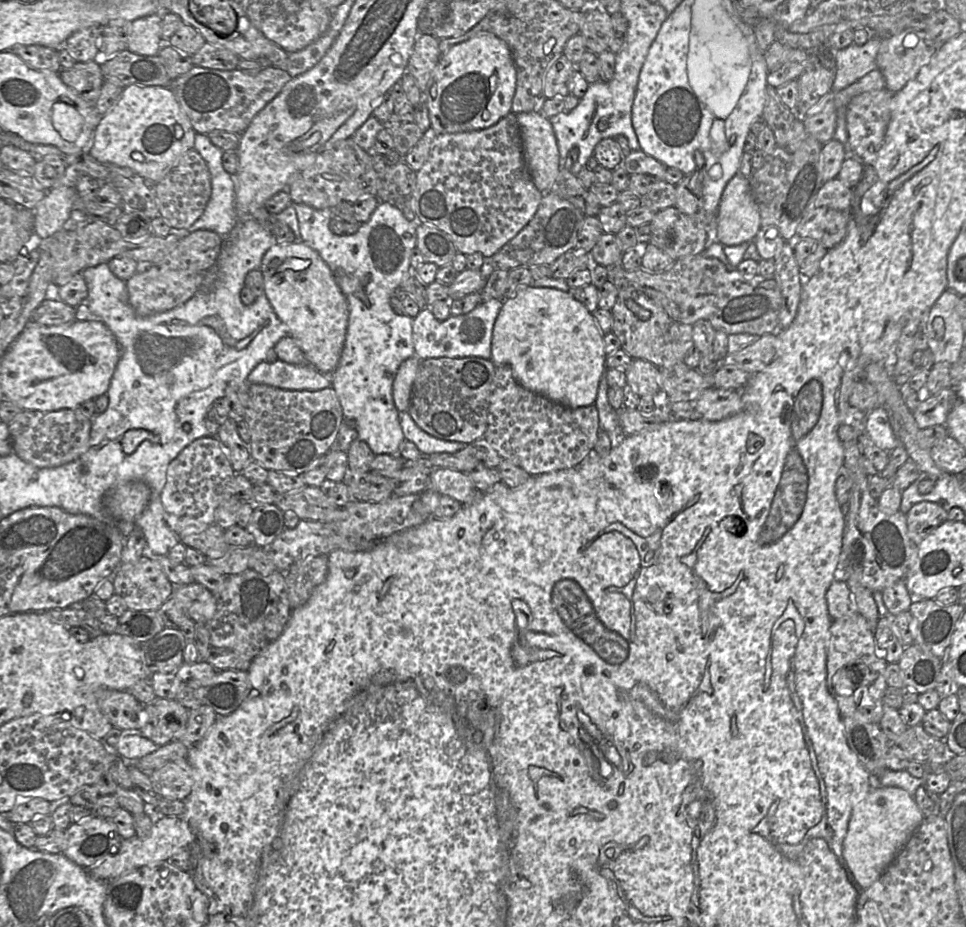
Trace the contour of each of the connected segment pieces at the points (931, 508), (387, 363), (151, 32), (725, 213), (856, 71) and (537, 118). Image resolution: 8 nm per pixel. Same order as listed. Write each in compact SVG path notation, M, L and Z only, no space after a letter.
M923 501L915 504L906 513L906 517L911 538L918 545L925 537L947 520L948 511L938 503Z
M379 202L370 219L363 223L355 234L339 236L333 234L329 229L329 222L332 218L330 208L318 210L305 204L292 204L292 206L298 219L300 241L315 250L325 261L348 304L349 319L346 339L339 364L331 374L331 386L339 398L344 418L354 419L357 423L357 431L343 422L333 448L347 452L351 443L359 438L367 443L375 455L398 455L399 446L405 437L400 425L399 411L393 400L392 387L401 363L412 356L418 357L420 360L469 356L491 359L494 324L504 300L492 299L481 302L468 314L450 315L444 321L437 320L430 307L421 309L414 319L396 314L390 305L390 297L408 272L411 274L414 270L411 268L410 259L412 250L417 245L417 222L408 221L401 210L391 203Z
M157 13L131 22L127 49L140 55L157 55L163 46L162 17L162 13Z
M737 173L726 185L715 216L714 239L723 246L754 241L761 227L750 178Z
M871 36L862 46L851 44L836 51L836 76L832 91L838 92L878 69L876 57L883 38Z
M540 112L516 114L523 156L536 188L550 192L560 170L557 140L548 118Z

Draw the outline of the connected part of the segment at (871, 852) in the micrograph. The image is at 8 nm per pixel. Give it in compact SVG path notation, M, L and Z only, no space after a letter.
M898 787L871 789L852 809L842 854L853 879L862 889L868 889L881 877L923 820L914 797Z

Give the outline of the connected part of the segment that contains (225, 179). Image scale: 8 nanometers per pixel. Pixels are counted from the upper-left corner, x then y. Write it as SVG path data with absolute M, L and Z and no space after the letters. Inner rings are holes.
M196 133L193 149L196 150L201 155L201 157L205 160L208 166L211 175L211 196L203 214L189 228L187 228L186 231L176 231L176 232L188 233L200 229L205 229L205 230L216 232L222 237L226 237L231 232L231 230L235 227L235 225L238 223L237 209L236 209L236 182L234 176L230 175L223 168L222 155L224 152L220 148L215 146L210 141L210 139L206 134Z

